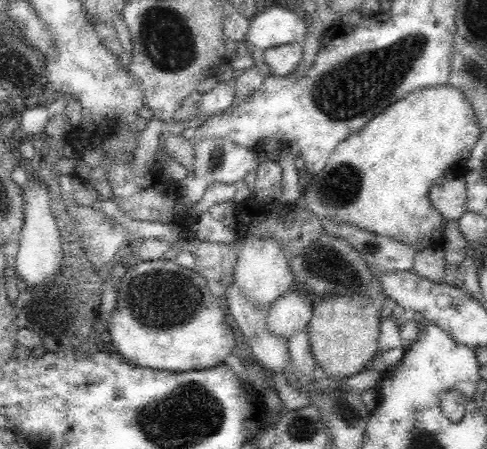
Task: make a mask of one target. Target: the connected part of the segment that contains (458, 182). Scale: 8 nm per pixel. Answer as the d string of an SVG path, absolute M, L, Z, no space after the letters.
M452 173L442 176L430 190L430 201L446 221L458 220L466 212L465 178Z

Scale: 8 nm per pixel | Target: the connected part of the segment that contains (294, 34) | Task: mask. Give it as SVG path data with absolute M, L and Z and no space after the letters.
M268 7L249 20L242 48L266 50L282 44L302 43L308 27L308 17L300 9Z

